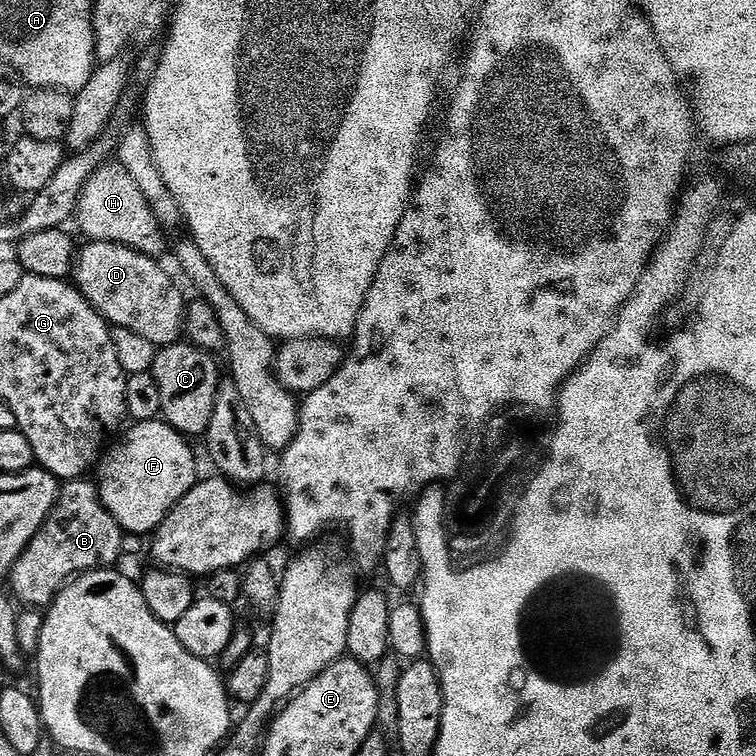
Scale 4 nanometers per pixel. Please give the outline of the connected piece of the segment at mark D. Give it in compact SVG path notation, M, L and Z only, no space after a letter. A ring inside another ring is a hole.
M93 240L79 249L74 265L74 283L79 292L90 301L93 308L108 321L109 325L126 330L134 330L134 334L142 334L151 344L163 346L177 343L184 331L184 309L186 296L176 289L176 284L159 268L157 261L151 256L143 256L133 248L110 242Z

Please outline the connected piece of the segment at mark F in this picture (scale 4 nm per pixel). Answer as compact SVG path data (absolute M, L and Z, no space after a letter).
M163 419L141 420L131 427L101 455L94 483L100 489L100 500L106 510L125 533L152 534L197 483L196 456L188 445L191 443Z

